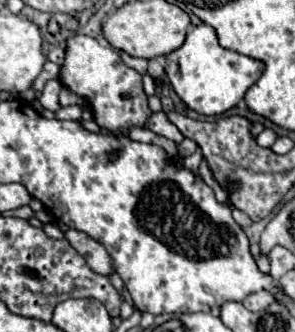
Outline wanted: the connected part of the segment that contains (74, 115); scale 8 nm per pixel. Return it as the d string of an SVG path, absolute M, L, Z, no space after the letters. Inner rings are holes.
M69 107L69 109L59 109L55 111L55 117L61 119L61 121L79 121L81 119L81 107Z

